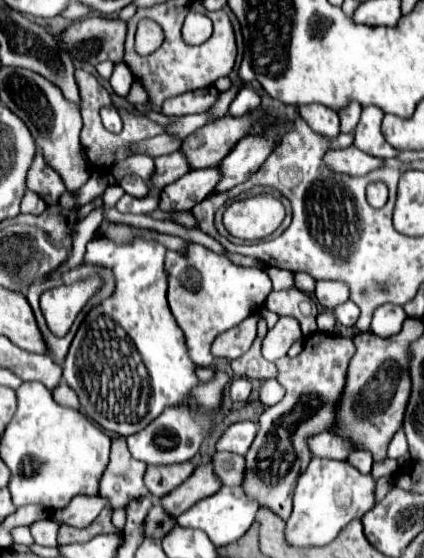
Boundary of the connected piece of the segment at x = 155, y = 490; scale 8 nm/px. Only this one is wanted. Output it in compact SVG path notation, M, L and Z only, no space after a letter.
M178 463L178 465L166 465L166 467L156 465L146 469L144 483L156 499L162 499L170 491L174 491L174 487L180 487L180 483L184 483L192 475L192 471L194 471L192 463Z

